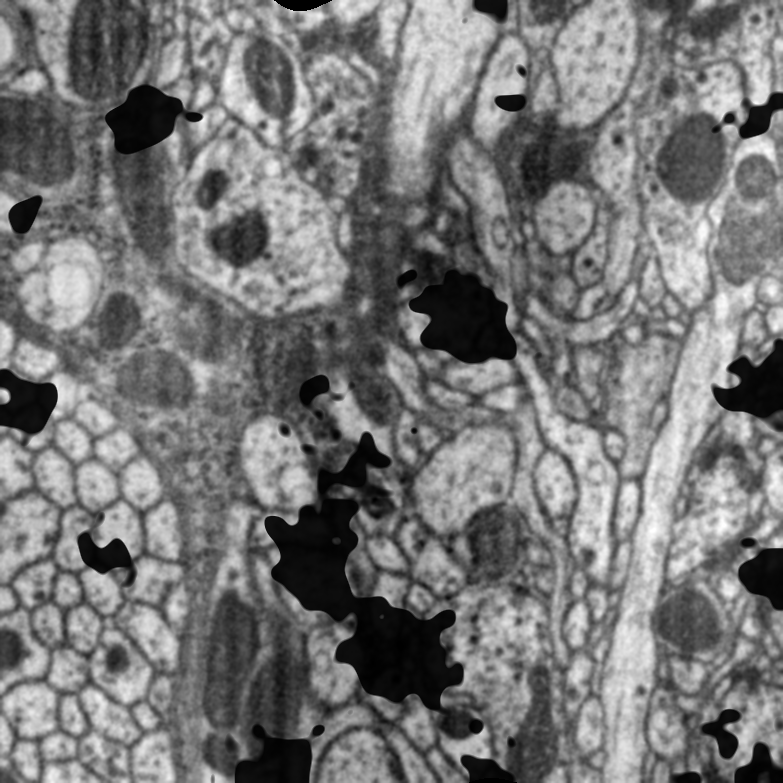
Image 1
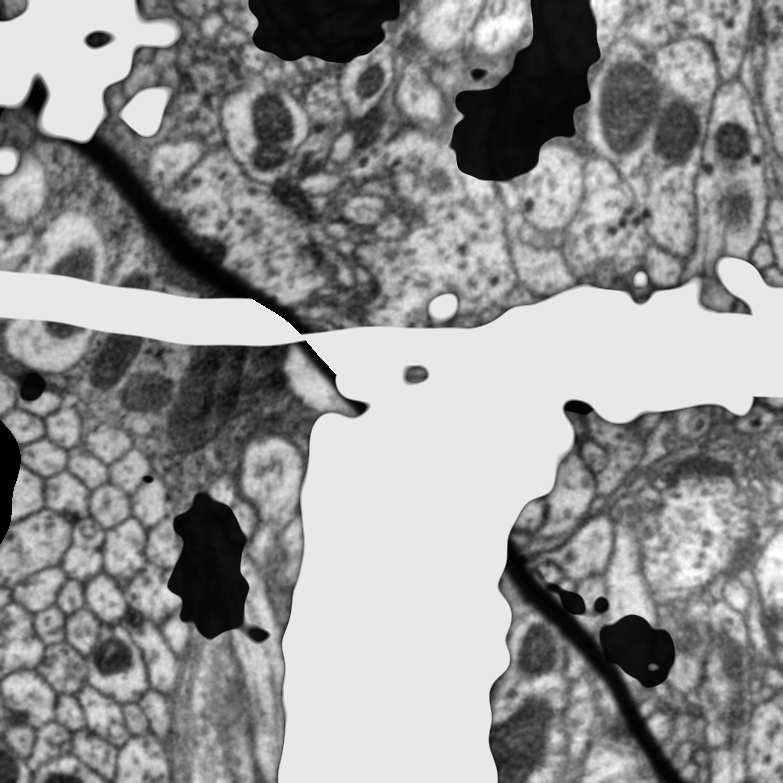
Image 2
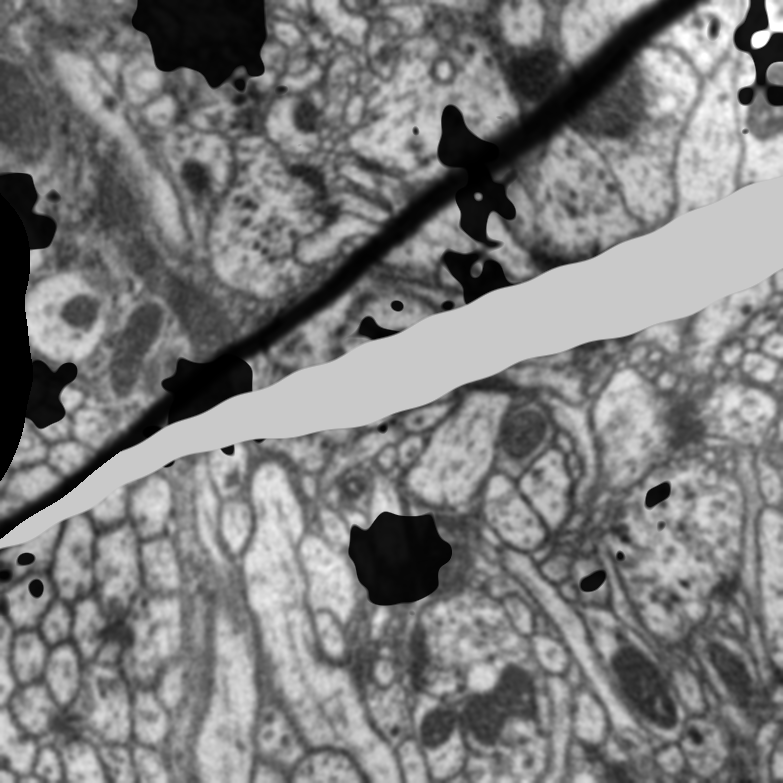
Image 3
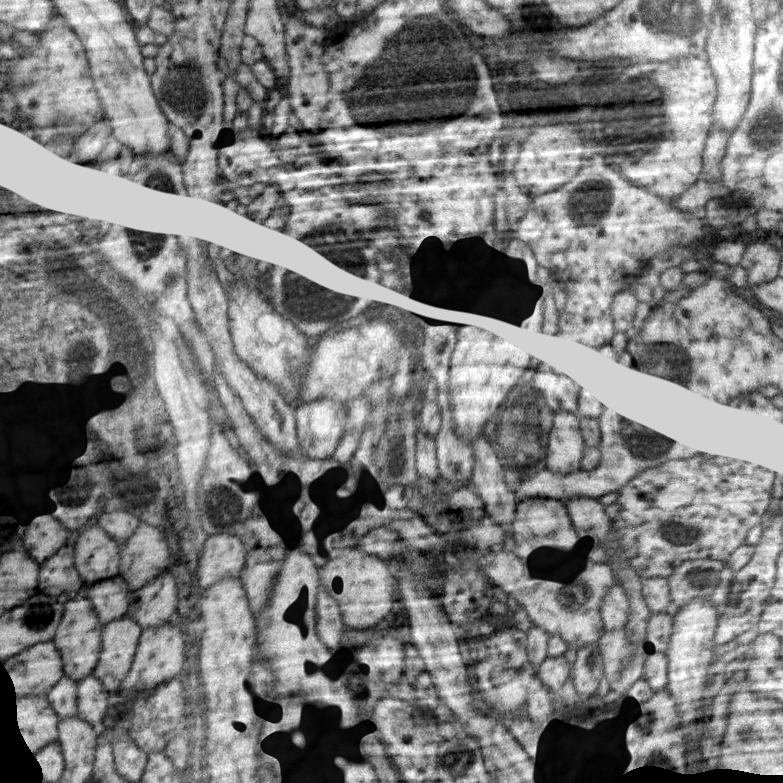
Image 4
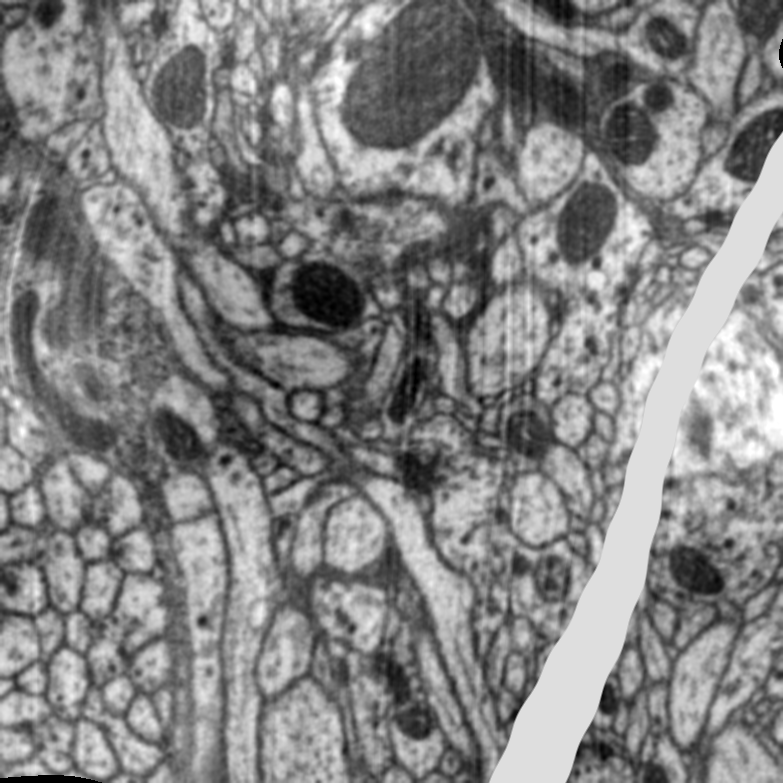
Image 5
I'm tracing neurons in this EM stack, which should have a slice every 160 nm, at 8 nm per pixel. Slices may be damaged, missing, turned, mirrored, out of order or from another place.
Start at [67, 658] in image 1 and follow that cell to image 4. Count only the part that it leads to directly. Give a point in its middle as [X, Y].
[49, 765]

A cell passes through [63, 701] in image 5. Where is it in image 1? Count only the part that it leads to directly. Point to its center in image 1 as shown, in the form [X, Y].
[84, 625]

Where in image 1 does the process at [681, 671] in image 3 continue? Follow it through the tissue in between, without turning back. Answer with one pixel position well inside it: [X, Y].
[689, 676]

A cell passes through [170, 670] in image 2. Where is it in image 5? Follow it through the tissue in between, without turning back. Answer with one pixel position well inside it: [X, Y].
[142, 717]

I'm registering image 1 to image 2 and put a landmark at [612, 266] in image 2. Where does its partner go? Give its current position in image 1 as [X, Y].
[616, 287]

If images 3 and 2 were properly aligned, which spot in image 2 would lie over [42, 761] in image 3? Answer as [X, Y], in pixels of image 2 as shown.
[62, 714]

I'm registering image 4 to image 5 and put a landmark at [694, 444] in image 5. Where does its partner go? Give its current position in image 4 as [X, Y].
[650, 435]

